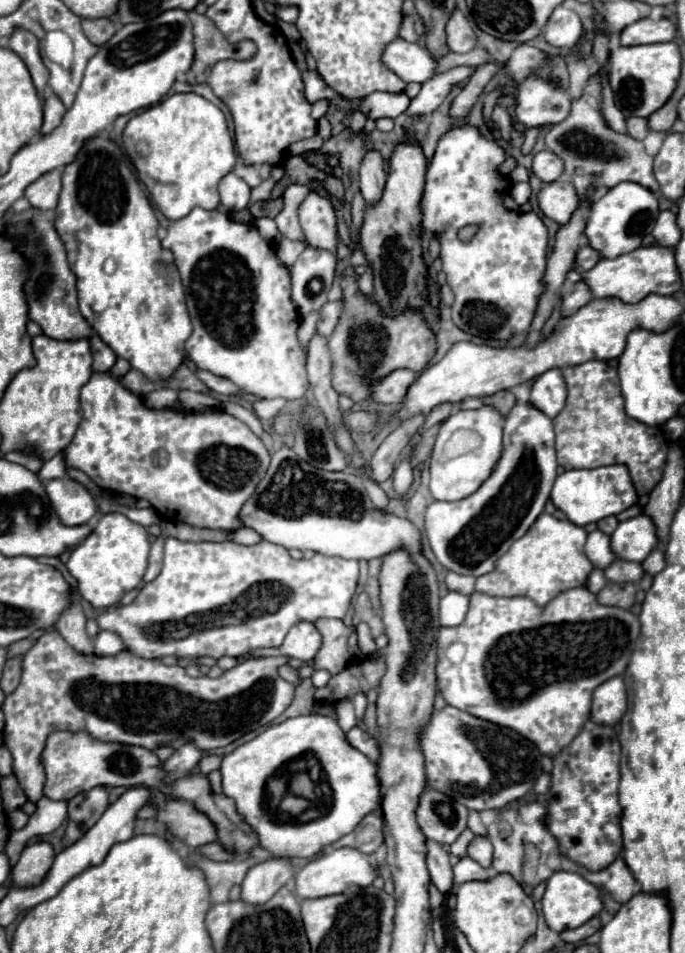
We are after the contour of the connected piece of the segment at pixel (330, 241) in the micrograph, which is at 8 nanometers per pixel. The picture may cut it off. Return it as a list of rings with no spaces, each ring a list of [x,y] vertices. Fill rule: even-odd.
[[[309,193],[299,205],[299,221],[305,239],[311,247],[335,253],[337,225],[335,225],[335,211],[329,199],[319,197],[317,193]]]

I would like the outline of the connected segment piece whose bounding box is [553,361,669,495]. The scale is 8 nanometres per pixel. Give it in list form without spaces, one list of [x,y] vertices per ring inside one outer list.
[[[587,361],[565,367],[563,379],[567,383],[567,403],[553,419],[559,465],[563,469],[625,465],[637,495],[649,495],[663,477],[669,453],[669,441],[663,431],[627,417],[617,371],[605,361]]]

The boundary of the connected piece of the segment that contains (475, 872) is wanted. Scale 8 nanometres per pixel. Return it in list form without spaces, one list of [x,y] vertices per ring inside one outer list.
[[[463,857],[463,859],[453,867],[453,873],[455,873],[455,881],[457,881],[457,883],[487,881],[487,879],[491,879],[489,871],[483,869],[481,865],[477,865],[477,861],[473,861],[471,857]]]

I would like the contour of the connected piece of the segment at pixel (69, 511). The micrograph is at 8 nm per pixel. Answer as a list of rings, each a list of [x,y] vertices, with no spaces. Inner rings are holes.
[[[51,479],[45,489],[53,509],[65,525],[83,525],[97,511],[95,497],[75,479]]]

